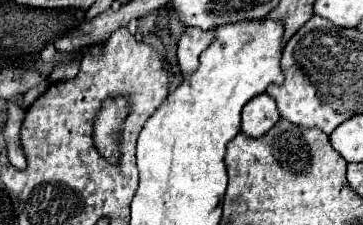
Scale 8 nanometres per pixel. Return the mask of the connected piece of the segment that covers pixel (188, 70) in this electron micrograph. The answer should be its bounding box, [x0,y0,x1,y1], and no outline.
[178,27,216,77]

